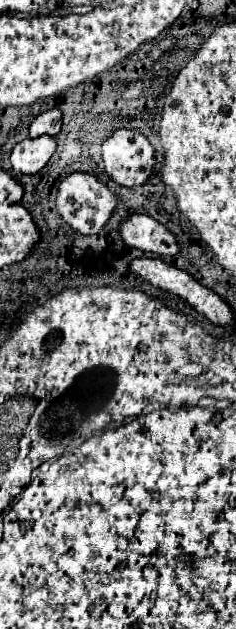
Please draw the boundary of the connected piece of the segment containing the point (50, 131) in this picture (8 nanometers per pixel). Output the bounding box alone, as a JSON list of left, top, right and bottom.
[29,107,61,137]

